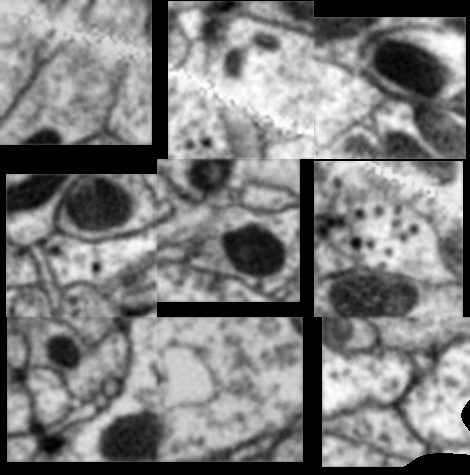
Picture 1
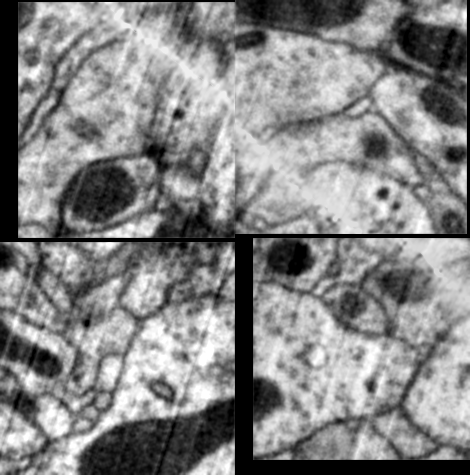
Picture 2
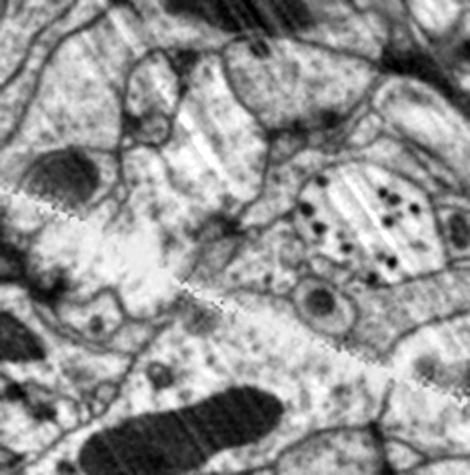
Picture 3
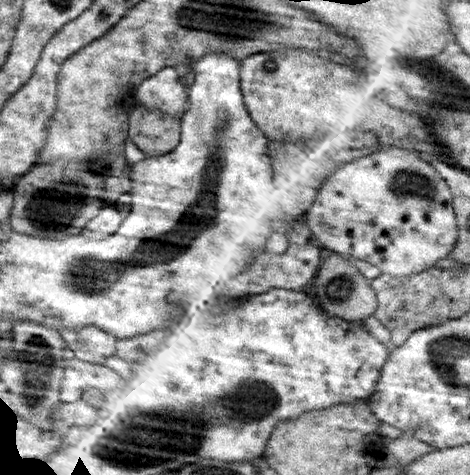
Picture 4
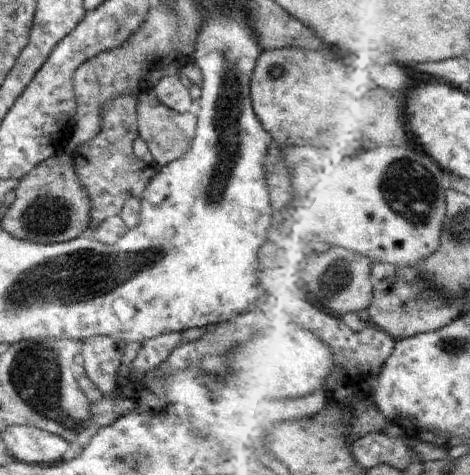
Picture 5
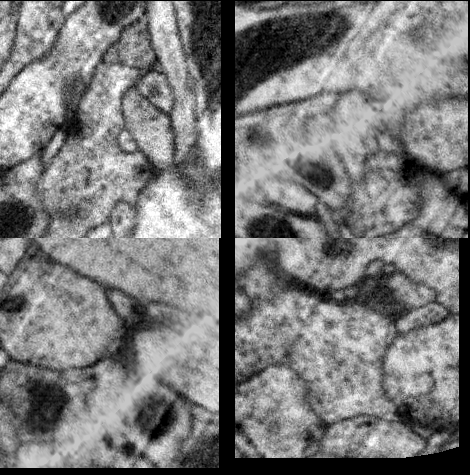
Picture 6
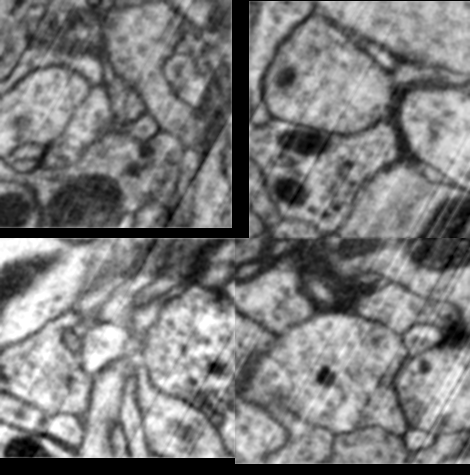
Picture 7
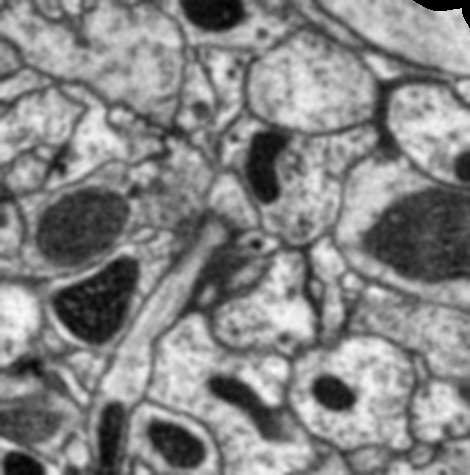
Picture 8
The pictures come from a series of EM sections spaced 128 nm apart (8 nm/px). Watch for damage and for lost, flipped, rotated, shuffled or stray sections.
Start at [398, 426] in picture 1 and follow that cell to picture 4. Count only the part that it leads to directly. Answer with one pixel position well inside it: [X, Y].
[405, 449]

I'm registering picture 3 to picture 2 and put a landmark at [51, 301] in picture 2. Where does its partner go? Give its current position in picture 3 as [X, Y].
[53, 295]

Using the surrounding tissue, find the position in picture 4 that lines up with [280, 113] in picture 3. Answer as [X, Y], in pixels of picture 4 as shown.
[284, 127]

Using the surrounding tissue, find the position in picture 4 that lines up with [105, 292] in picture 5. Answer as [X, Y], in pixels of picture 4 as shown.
[101, 292]

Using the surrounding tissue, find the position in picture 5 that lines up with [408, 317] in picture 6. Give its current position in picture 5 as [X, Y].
[415, 330]

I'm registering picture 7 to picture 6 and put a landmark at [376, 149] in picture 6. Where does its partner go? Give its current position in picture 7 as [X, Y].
[138, 376]

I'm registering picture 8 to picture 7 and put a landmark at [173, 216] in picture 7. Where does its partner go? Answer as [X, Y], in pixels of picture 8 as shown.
[176, 226]

